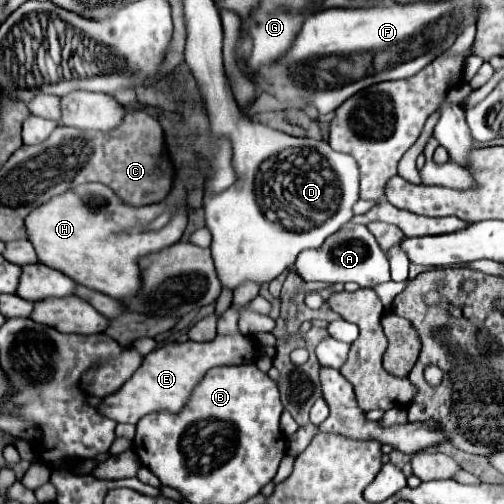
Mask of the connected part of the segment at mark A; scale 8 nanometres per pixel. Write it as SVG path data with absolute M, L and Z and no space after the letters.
M352 222L342 226L338 234L326 238L326 242L318 250L304 250L302 254L298 254L294 266L304 282L356 282L362 288L374 288L378 284L390 282L390 264L376 238L366 226L358 226Z

